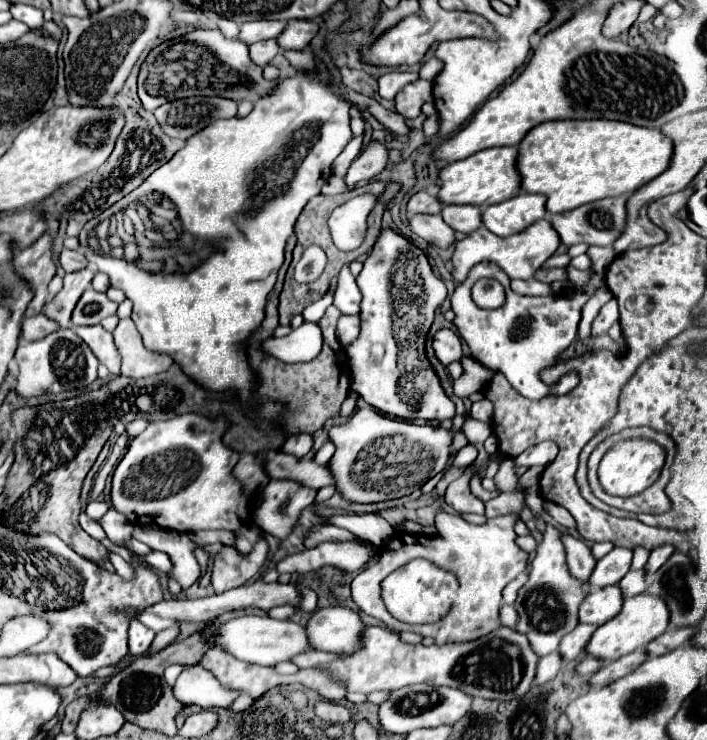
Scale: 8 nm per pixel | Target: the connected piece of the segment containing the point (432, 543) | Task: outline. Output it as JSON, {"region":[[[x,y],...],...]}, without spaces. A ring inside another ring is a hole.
{"region":[[[441,512],[435,518],[435,526],[439,532],[437,538],[431,538],[425,534],[397,534],[397,536],[389,538],[387,544],[379,550],[379,560],[373,566],[367,566],[363,572],[359,572],[357,578],[351,582],[351,598],[359,606],[361,612],[381,620],[387,628],[391,628],[395,632],[407,630],[407,632],[415,632],[421,636],[431,636],[437,646],[469,642],[469,640],[487,636],[497,626],[501,626],[499,610],[501,610],[503,588],[513,578],[523,574],[529,564],[529,554],[523,552],[515,542],[517,534],[515,534],[513,526],[519,520],[521,520],[521,516],[517,512],[511,512],[511,514],[487,520],[483,526],[477,526],[477,524],[469,524],[461,516],[451,516],[451,514]],[[413,558],[431,560],[433,564],[457,574],[457,580],[461,584],[461,596],[459,596],[457,604],[449,610],[449,614],[443,620],[439,620],[435,624],[421,624],[421,626],[403,624],[387,612],[387,608],[379,596],[381,580]]]}

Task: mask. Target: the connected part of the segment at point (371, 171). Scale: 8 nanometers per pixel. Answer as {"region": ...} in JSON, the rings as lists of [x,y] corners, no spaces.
{"region":[[[371,140],[361,150],[361,154],[353,160],[353,164],[351,164],[351,168],[349,168],[347,176],[345,176],[345,182],[349,184],[349,188],[353,188],[361,180],[377,178],[387,166],[389,166],[389,150],[387,150],[387,146],[383,142]]]}

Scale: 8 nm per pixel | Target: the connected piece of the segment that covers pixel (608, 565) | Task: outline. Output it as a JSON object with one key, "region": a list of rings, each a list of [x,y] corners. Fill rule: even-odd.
{"region":[[[613,548],[607,556],[597,560],[597,566],[589,578],[589,584],[593,590],[613,586],[617,584],[631,568],[633,552],[627,548]]]}

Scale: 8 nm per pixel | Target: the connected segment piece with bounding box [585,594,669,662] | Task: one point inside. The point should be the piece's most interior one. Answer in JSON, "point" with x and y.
{"point":[642,618]}

